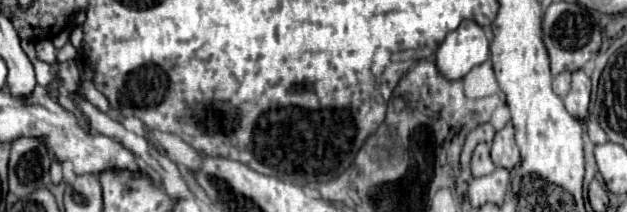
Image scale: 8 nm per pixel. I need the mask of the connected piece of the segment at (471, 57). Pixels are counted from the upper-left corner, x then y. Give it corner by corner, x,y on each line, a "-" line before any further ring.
462,20
462,24
440,44
436,66
448,80
460,80
470,68
486,62
488,56
490,50
484,28
474,20

